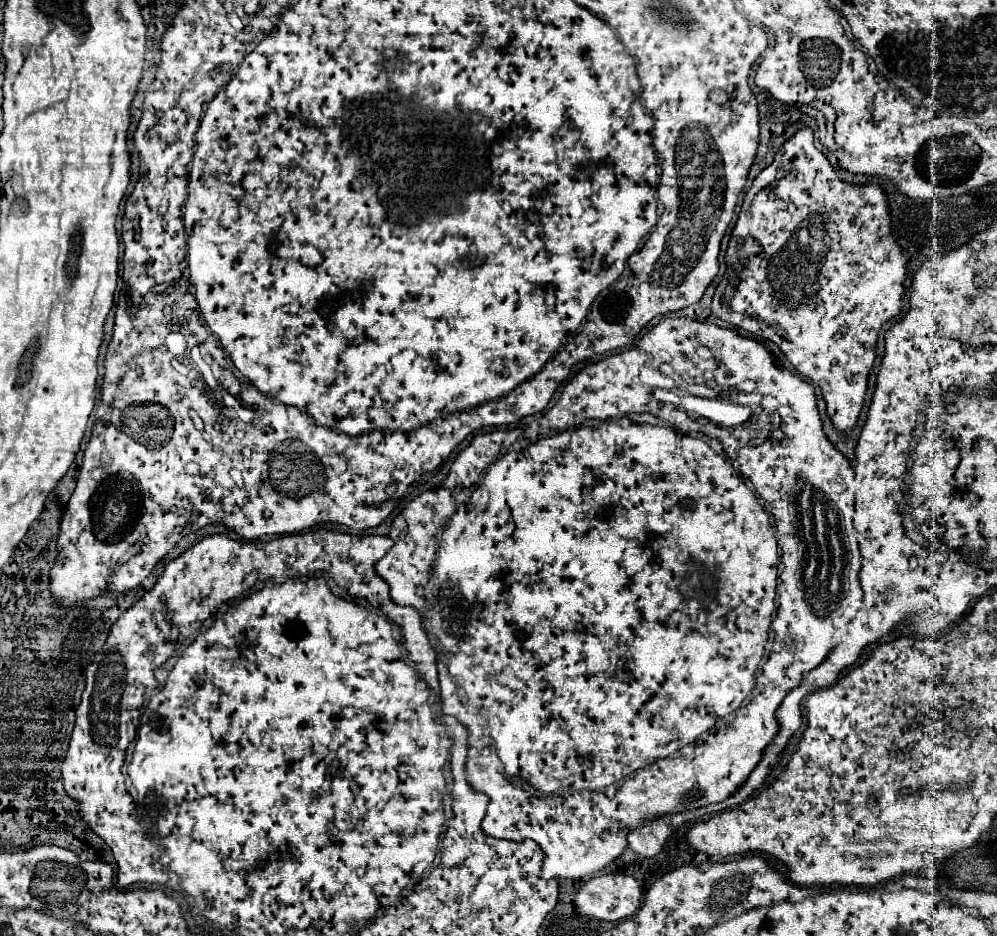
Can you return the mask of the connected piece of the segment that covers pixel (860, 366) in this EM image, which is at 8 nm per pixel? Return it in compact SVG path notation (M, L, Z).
M801 126L779 148L779 152L775 154L773 164L767 166L755 178L753 186L747 190L747 194L743 198L739 218L737 218L737 224L735 224L731 240L729 240L725 262L727 262L727 272L725 272L723 280L719 282L719 286L715 290L713 304L711 304L713 314L717 318L721 318L723 322L731 324L731 326L737 326L741 330L747 330L747 332L759 336L759 338L769 338L771 342L775 342L799 374L803 374L813 384L819 384L819 388L823 392L823 400L827 404L827 416L833 422L833 428L839 434L849 434L855 428L855 424L859 420L859 412L863 408L863 400L865 400L865 392L867 392L867 380L869 380L875 356L877 356L875 354L875 344L877 344L879 330L891 318L899 316L901 306L903 306L903 296L905 296L905 278L907 278L907 272L909 272L907 270L909 256L903 252L901 244L891 236L891 210L889 210L887 192L877 184L849 184L849 182L841 180L837 170L825 158L825 154L815 148L811 126Z

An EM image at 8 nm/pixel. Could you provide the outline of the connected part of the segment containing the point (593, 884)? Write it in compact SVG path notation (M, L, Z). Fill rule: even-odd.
M609 872L581 884L575 906L599 920L625 920L637 912L641 904L641 886L627 872Z

